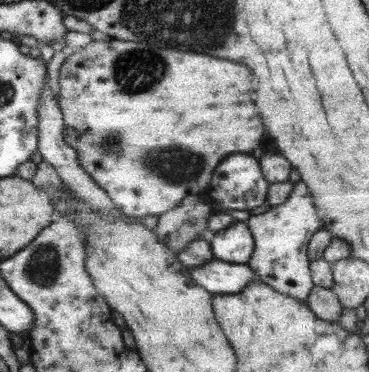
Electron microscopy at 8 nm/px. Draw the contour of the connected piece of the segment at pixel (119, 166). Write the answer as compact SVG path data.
M114 38L110 39L108 43L96 41L87 47L79 48L76 52L67 54L60 68L59 106L64 113L64 139L69 145L76 148L79 153L80 164L84 170L108 192L124 215L133 216L137 219L142 219L146 215L160 216L179 206L181 201L188 196L205 193L215 167L221 163L221 159L225 159L227 153L251 153L259 145L259 141L265 133L265 127L261 123L259 111L257 111L255 101L253 101L253 81L251 79L253 79L253 73L249 67L245 67L241 63L227 61L227 59L215 59L215 57L205 55L205 53L187 53L187 51L175 51L175 49L165 51L165 49L151 47L146 43L133 43L132 41L121 41Z

